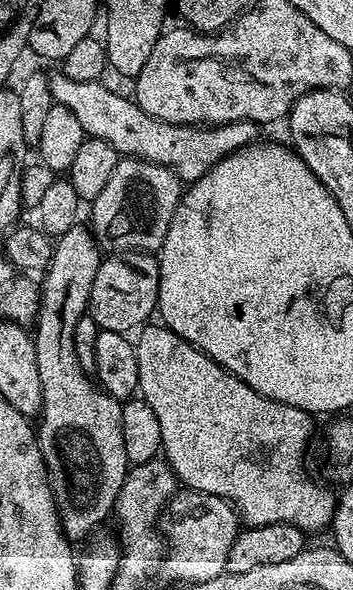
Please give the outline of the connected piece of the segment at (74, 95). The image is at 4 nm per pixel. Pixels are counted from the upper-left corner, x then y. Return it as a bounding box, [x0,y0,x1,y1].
[47,71,260,183]

